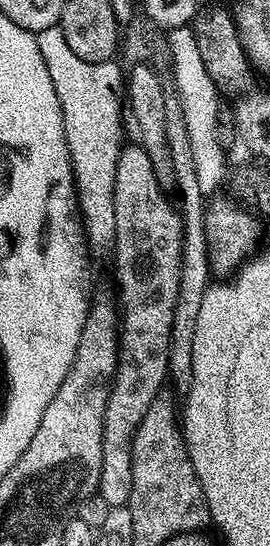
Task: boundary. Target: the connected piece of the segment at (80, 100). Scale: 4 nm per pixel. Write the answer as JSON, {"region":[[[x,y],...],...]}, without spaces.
{"region":[[[60,25],[46,30],[36,31],[39,52],[43,52],[43,64],[47,64],[47,72],[51,72],[51,80],[55,84],[55,92],[59,96],[59,104],[63,112],[65,125],[65,146],[69,150],[70,164],[73,166],[73,185],[77,192],[77,204],[81,216],[81,224],[85,227],[86,239],[94,251],[108,251],[113,245],[115,236],[115,172],[117,161],[121,155],[123,139],[121,139],[121,112],[123,116],[123,95],[127,90],[127,74],[116,66],[116,61],[88,62],[79,60],[71,48],[67,48],[67,40],[63,36]]]}

